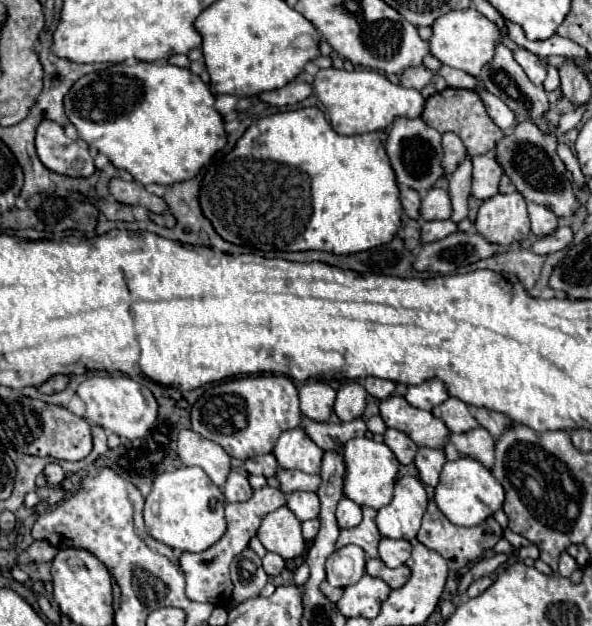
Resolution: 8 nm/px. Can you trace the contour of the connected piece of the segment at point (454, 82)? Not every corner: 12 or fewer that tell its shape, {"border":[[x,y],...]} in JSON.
{"border":[[441,66],[435,74],[443,76],[449,88],[477,86],[477,78]]}

